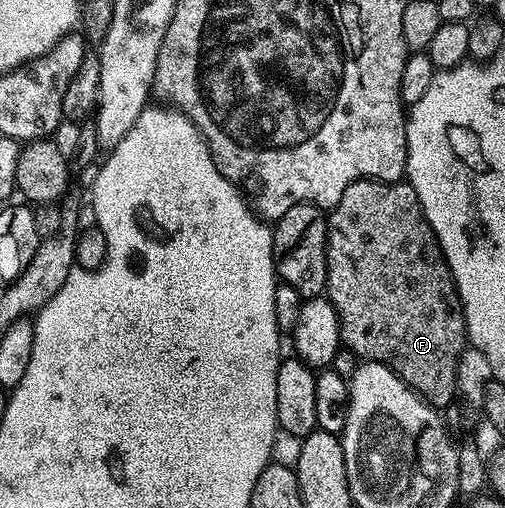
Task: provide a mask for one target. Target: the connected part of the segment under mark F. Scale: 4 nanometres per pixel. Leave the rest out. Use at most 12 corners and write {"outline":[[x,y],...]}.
{"outline":[[408,181],[328,211],[344,349],[451,405],[465,307]]}

